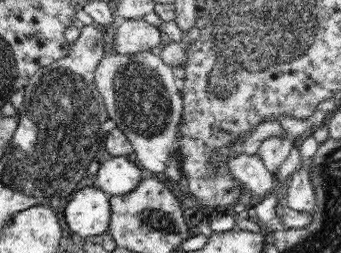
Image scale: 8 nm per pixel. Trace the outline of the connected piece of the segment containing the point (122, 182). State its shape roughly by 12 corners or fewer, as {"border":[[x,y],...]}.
{"border":[[127,157],[97,171],[96,186],[109,196],[132,193],[144,180]]}

